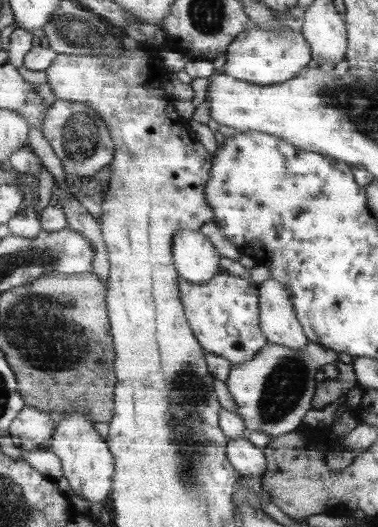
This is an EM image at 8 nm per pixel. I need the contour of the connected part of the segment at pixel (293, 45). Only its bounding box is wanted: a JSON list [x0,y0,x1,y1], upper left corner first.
[224,22,311,86]

